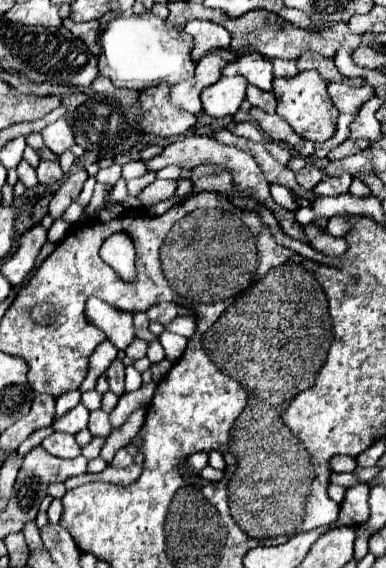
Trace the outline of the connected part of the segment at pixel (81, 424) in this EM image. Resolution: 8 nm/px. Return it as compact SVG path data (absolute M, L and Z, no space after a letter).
M80 403L80 405L76 405L74 409L70 409L68 413L64 413L62 417L58 417L58 419L52 423L52 429L54 429L54 431L62 431L62 433L76 435L78 431L86 429L86 425L88 425L88 415L90 415L90 411Z

